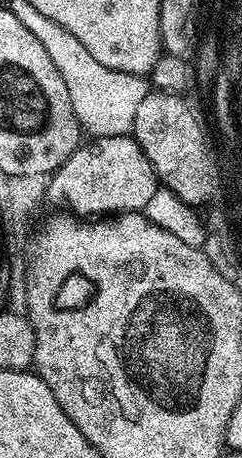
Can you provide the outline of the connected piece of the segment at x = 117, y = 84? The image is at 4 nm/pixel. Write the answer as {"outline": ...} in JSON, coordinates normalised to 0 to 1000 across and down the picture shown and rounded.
{"outline":[[[285,70],[219,83],[186,114],[202,114],[236,157],[252,157],[252,175],[269,175],[269,192],[285,192],[285,218],[302,218],[302,245],[355,290],[364,284],[393,301],[463,301],[504,293],[537,295],[554,286],[566,234],[616,203],[603,168],[434,148],[434,140],[384,131],[384,122],[351,114],[335,87]]]}

